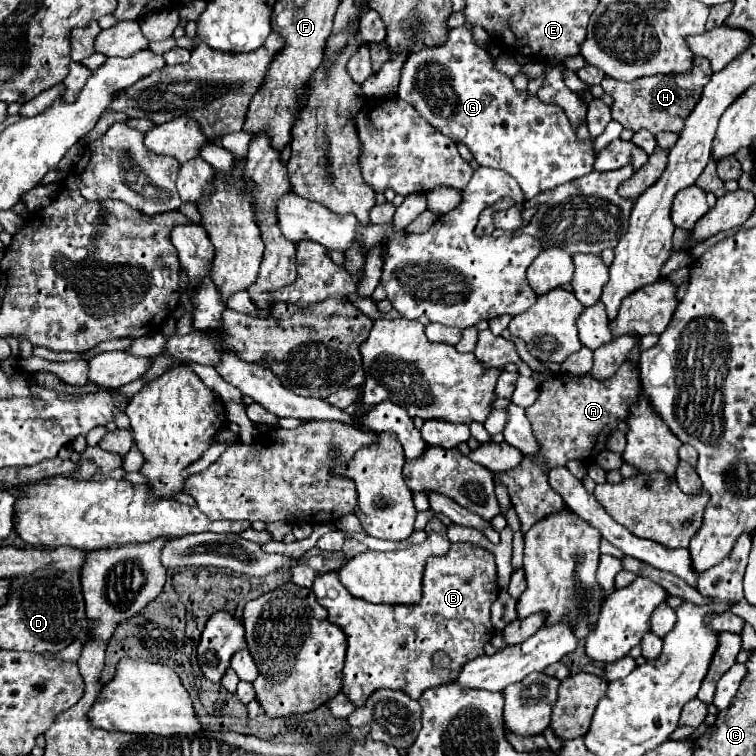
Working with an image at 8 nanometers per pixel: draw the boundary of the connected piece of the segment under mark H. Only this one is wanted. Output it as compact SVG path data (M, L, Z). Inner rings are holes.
M695 57L695 65L693 65L691 73L641 77L639 81L631 81L631 83L621 83L611 77L605 77L601 81L601 87L605 93L609 93L613 97L613 105L611 105L613 119L619 121L625 129L631 129L631 131L647 129L653 135L657 135L661 131L681 133L683 123L685 123L687 115L691 113L691 109L697 105L703 85L707 85L707 81L711 79L711 73L713 71L711 71L709 61L705 57Z

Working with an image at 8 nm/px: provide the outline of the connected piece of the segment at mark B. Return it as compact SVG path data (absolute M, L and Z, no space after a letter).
M451 543L443 557L429 557L423 571L423 597L415 605L375 605L347 593L339 583L337 573L319 575L313 583L313 593L321 607L327 609L327 621L343 629L347 637L347 657L343 667L343 693L355 707L363 707L375 689L395 689L419 699L425 689L453 683L459 669L485 653L485 643L491 641L495 629L489 619L489 607L499 595L495 555L473 543Z

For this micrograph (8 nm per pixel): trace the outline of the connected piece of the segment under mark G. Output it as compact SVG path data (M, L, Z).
M469 27L451 29L447 43L441 47L427 47L419 53L409 55L401 71L397 95L413 105L439 133L467 145L479 165L501 169L515 177L525 199L533 199L543 191L555 189L593 171L597 157L597 151L593 149L595 139L587 137L581 141L559 105L549 105L539 101L537 95L517 91L511 77L495 69L495 59L489 55L489 51L475 43Z

